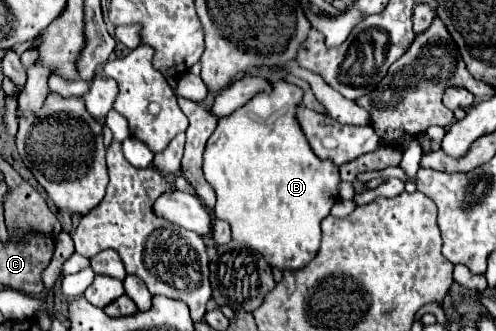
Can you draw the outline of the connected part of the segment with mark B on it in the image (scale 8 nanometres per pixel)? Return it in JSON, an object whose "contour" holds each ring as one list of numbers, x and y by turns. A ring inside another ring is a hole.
{"contour":[[282,80,272,82,272,92,260,92,260,94,256,94,250,102,246,102,234,114,230,114,228,118,218,120,218,128,210,136,210,140,206,144,206,150,204,150,204,176,212,184,212,188,216,190,216,196,218,196,218,202,216,202,216,208,214,208,216,218,226,220,232,226,232,240,242,242,242,244,248,244,250,248,258,250,266,258,266,262,270,266,276,266,280,270,284,270,284,268,298,270,298,268,306,266,314,258,314,254,318,252,318,246,320,246,320,222,330,214,330,208,338,200,338,184,340,184,338,168,334,168,334,164,330,160,320,160,316,154,312,154,312,150,310,150,310,146,308,146,306,136,302,134,302,130,294,130,294,106,298,106,300,100,302,100,302,90,298,86,286,84]]}

